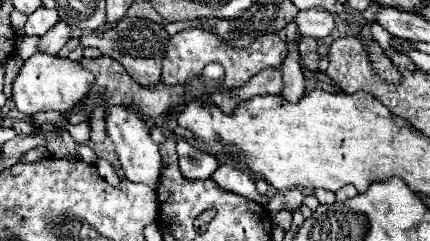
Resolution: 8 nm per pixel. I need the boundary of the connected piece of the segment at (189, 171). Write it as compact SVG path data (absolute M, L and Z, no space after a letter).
M185 139L177 141L177 153L179 153L181 175L191 179L191 181L209 179L213 175L213 171L219 167L219 161L217 161L215 155L193 147Z

